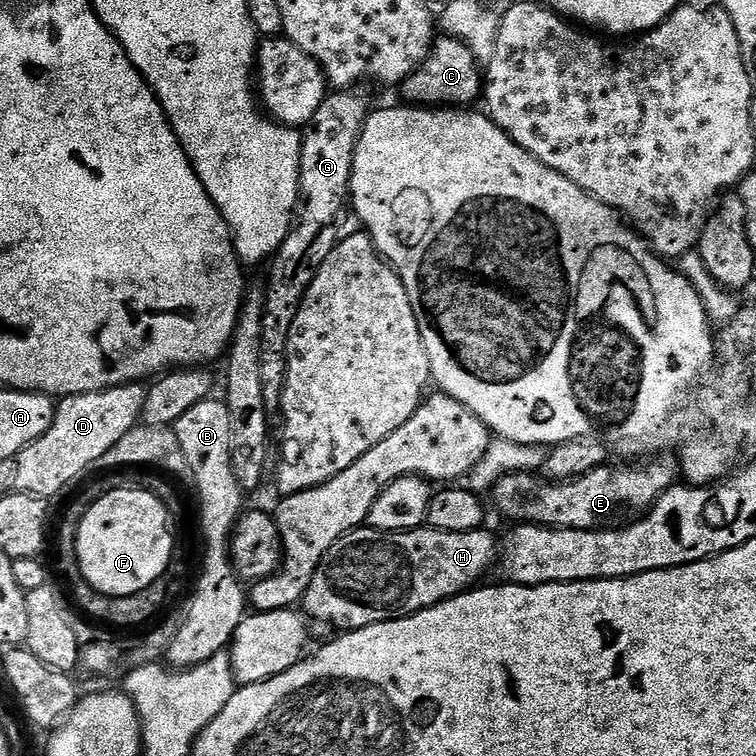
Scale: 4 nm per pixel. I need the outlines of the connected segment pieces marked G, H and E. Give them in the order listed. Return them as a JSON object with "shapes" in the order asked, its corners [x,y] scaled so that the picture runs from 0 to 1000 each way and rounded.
{"shapes":[[[[476,119],[440,120],[421,140],[421,151],[401,171],[397,188],[397,255],[386,303],[357,345],[354,376],[349,388],[347,415],[347,521],[352,525],[356,546],[372,544],[370,533],[378,511],[381,454],[389,421],[437,331],[451,316],[452,306],[444,290],[462,269],[466,247],[466,221],[474,183],[489,152],[487,132]]],[[[478,696],[467,704],[459,704],[451,714],[442,717],[442,722],[437,722],[405,780],[399,804],[414,821],[418,819],[423,825],[440,825],[450,831],[444,833],[470,833],[512,820],[530,820],[631,776],[639,769],[635,766],[644,759],[646,750],[649,746],[652,750],[657,741],[659,714],[640,698],[620,704],[591,704],[557,696],[536,704],[507,704]]],[[[873,608],[847,611],[843,619],[800,616],[755,638],[731,638],[718,628],[683,624],[664,632],[648,652],[651,667],[684,694],[713,693],[722,698],[824,698],[857,681],[869,659],[897,635],[897,624]]]]}

